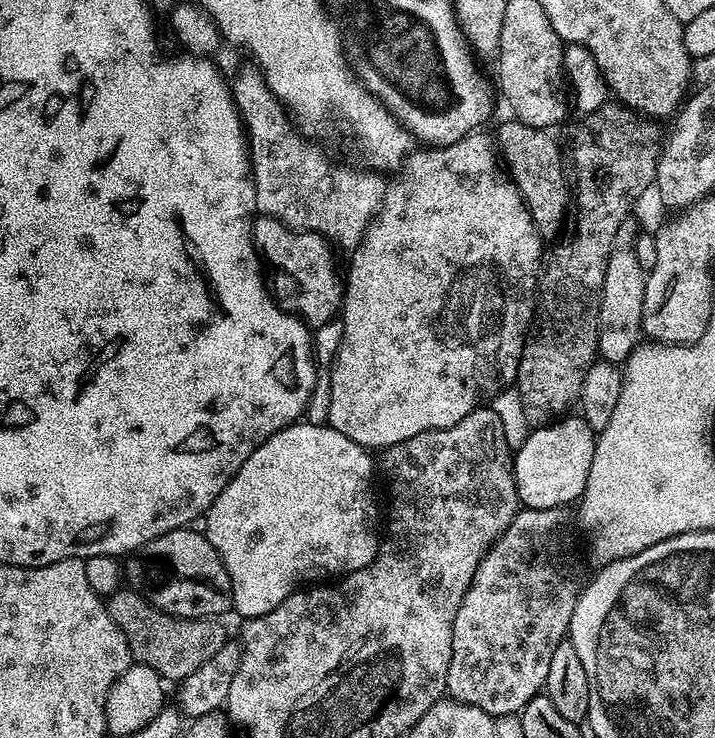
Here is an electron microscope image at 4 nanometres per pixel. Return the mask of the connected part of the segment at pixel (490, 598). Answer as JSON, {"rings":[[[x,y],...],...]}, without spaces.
{"rings":[[[521,507],[517,512],[514,522],[506,526],[506,530],[492,543],[492,549],[480,560],[478,570],[472,579],[472,585],[466,590],[462,598],[462,606],[458,606],[458,614],[454,618],[452,627],[452,653],[450,654],[450,670],[446,674],[448,683],[447,695],[461,704],[469,704],[475,708],[481,708],[493,718],[502,716],[515,716],[523,712],[524,707],[534,697],[545,691],[544,683],[546,674],[550,674],[550,661],[554,650],[558,650],[560,643],[568,636],[570,618],[574,618],[574,606],[578,602],[582,591],[582,579],[580,580],[580,568],[572,561],[572,532],[568,529],[568,523],[572,516],[567,507],[562,508],[525,508]]]}

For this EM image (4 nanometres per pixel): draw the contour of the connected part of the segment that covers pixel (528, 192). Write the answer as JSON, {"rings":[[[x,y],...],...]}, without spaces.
{"rings":[[[518,119],[508,121],[494,132],[494,144],[498,149],[503,167],[508,167],[507,175],[516,189],[522,194],[524,204],[530,210],[532,221],[541,237],[555,237],[560,223],[564,220],[564,211],[570,208],[570,180],[566,175],[566,164],[562,159],[562,148],[548,137],[547,131],[523,124]]]}

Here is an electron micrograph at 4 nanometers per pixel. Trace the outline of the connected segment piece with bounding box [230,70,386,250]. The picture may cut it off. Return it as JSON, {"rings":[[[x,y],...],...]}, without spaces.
{"rings":[[[251,71],[233,79],[230,87],[246,133],[257,213],[274,218],[294,232],[316,232],[337,249],[356,249],[384,203],[386,180],[372,170],[355,172],[328,164],[327,158],[290,123],[289,113],[266,86],[264,77],[259,71]]]}

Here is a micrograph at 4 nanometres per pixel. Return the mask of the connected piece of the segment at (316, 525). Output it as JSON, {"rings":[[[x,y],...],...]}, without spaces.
{"rings":[[[297,422],[280,432],[275,432],[266,442],[262,442],[256,447],[254,454],[250,454],[250,458],[246,458],[246,462],[242,462],[238,474],[234,474],[234,478],[222,490],[222,494],[218,494],[218,498],[214,498],[214,502],[208,507],[206,519],[203,521],[205,524],[202,524],[202,531],[208,537],[210,546],[214,546],[214,550],[218,550],[218,554],[230,574],[232,606],[237,613],[241,612],[241,617],[251,618],[270,614],[270,610],[274,610],[282,602],[286,602],[289,594],[297,591],[301,586],[308,586],[313,582],[324,582],[329,578],[343,578],[348,573],[362,570],[366,566],[370,566],[370,562],[374,562],[382,539],[380,533],[382,508],[380,512],[379,506],[376,505],[376,496],[372,493],[372,475],[376,472],[376,464],[372,461],[372,456],[373,453],[369,449],[346,438],[346,434],[329,428],[327,424]]]}

